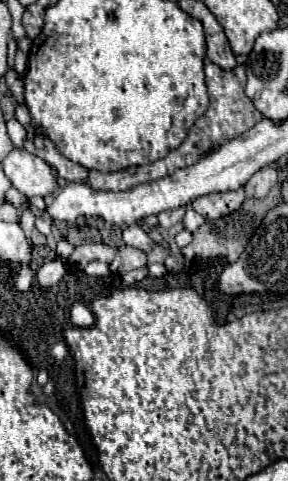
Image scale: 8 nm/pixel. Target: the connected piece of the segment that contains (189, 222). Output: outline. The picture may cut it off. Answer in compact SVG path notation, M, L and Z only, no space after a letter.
M187 206L187 212L185 212L185 216L183 216L183 226L185 226L189 232L195 232L195 230L199 228L199 224L203 224L203 222L205 222L203 216L197 214L191 206Z

